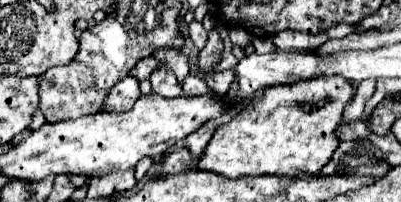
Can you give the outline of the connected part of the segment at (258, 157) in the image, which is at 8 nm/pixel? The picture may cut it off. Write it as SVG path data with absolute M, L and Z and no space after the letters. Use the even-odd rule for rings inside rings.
M320 76L318 80L308 80L306 84L290 84L290 88L266 88L260 98L254 98L246 108L242 108L228 124L222 124L206 150L202 152L202 160L198 170L212 170L226 178L242 178L242 176L260 176L260 174L276 174L276 176L298 176L300 172L320 172L324 164L330 160L334 148L338 148L340 140L336 136L338 126L344 118L344 108L354 98L354 84L342 80L340 76ZM306 104L312 104L310 110L304 110Z

